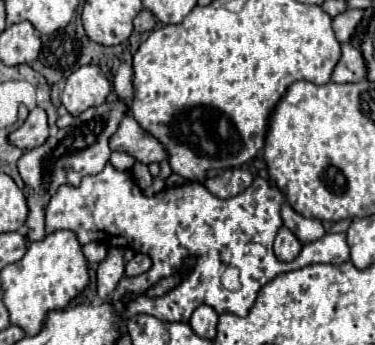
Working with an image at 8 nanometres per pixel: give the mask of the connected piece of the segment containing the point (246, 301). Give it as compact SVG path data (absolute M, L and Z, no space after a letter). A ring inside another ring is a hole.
M110 162L106 164L106 168L94 176L84 176L80 186L60 186L60 190L50 198L48 206L44 208L44 216L48 222L48 234L56 232L56 230L72 230L76 232L80 244L88 244L88 242L102 242L104 246L112 248L130 248L134 252L142 252L148 254L152 258L152 268L138 276L138 278L122 278L118 288L110 294L112 302L122 302L124 310L122 310L122 320L128 320L136 314L150 314L154 318L166 320L166 322L188 322L192 312L206 304L212 306L218 314L236 314L236 316L246 316L250 312L250 308L256 302L256 294L260 292L260 288L264 284L268 284L274 276L282 274L282 272L290 272L290 270L298 270L310 264L344 264L348 262L350 250L346 244L346 236L344 234L326 234L316 242L304 244L302 252L298 254L298 258L294 262L280 262L272 250L274 244L274 236L278 232L278 228L282 226L282 218L280 218L280 204L284 202L284 196L278 188L268 186L268 182L260 176L254 178L252 186L246 188L242 194L232 196L232 198L218 198L216 194L212 194L202 182L184 182L178 186L168 186L162 192L154 194L154 196L144 196L144 192L140 190L132 170L116 170ZM188 258L194 258L194 266L184 268L184 262ZM234 266L240 270L240 282L242 288L240 290L228 290L222 286L220 276L222 272ZM182 274L180 282L168 290L164 296L150 296L148 290L160 282L162 278L170 278Z

